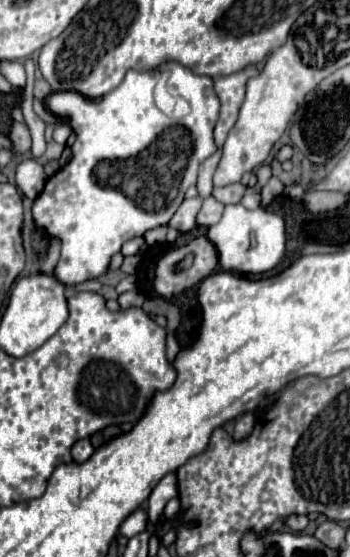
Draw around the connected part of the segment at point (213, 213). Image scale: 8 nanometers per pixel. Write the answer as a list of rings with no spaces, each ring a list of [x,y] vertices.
[[[207,197],[207,199],[203,201],[203,207],[201,207],[199,215],[197,215],[197,223],[199,223],[201,227],[211,227],[211,225],[215,225],[215,223],[221,219],[223,209],[225,209],[225,205],[221,205],[215,197]]]

